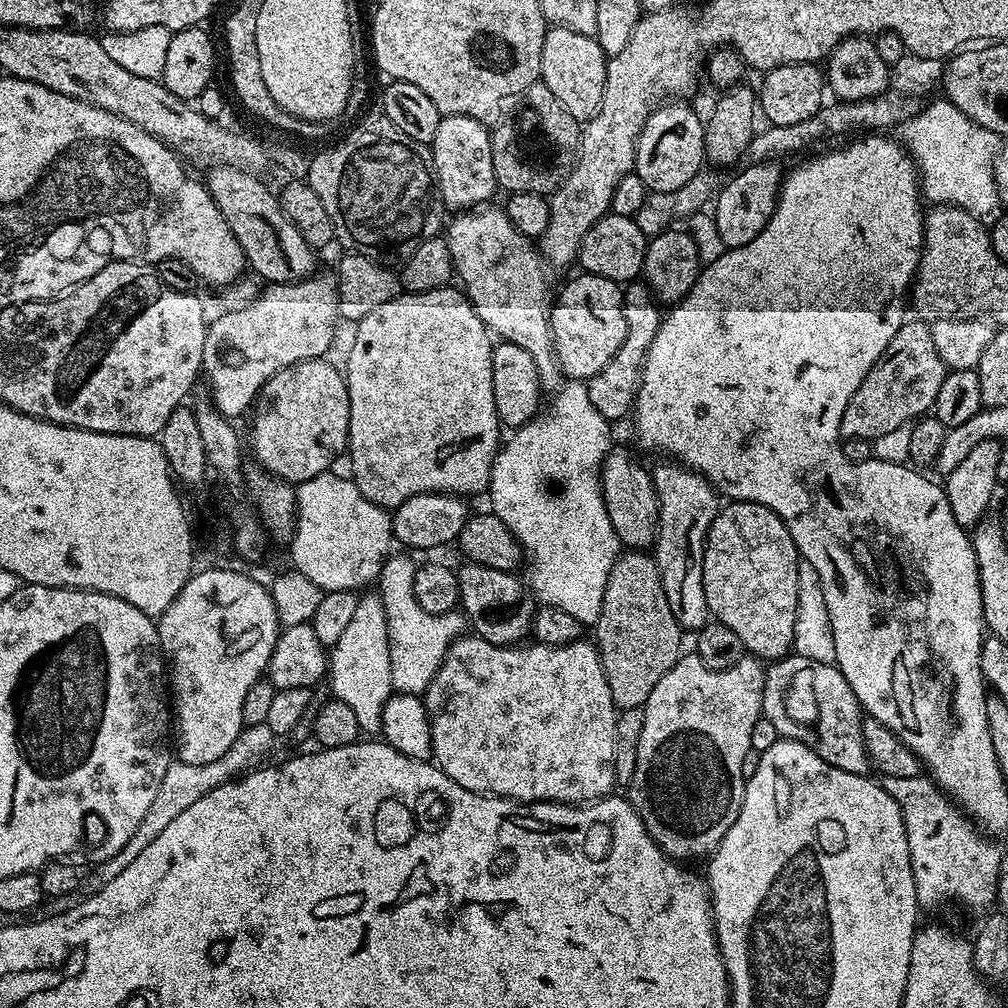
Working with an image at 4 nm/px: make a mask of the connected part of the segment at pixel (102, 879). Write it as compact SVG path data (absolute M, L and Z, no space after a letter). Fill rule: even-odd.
M268 724L246 726L238 734L238 738L234 738L234 746L230 746L230 750L214 762L191 764L182 762L178 758L173 759L168 765L166 775L162 777L162 786L158 786L154 806L150 806L150 810L146 810L146 818L142 818L134 838L130 838L130 842L126 842L126 846L122 850L118 850L118 854L107 857L101 868L93 867L89 871L84 881L80 883L79 895L81 897L92 896L98 890L102 890L102 886L114 882L114 878L118 878L118 874L122 874L122 870L126 870L126 866L130 866L130 862L134 862L134 858L138 858L138 854L142 854L142 850L146 850L146 846L150 846L150 842L154 842L154 838L158 838L158 834L162 834L162 830L166 830L166 826L170 826L170 822L174 822L174 818L178 818L178 814L182 814L182 810L194 806L194 802L198 802L198 798L210 794L210 790L227 784L229 780L263 765L267 761L264 759L267 758L272 743L274 743L274 737Z

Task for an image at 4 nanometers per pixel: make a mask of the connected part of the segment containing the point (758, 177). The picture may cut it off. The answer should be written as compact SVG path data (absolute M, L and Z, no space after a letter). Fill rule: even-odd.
M752 162L744 168L728 185L721 187L714 196L714 215L718 226L718 235L722 238L725 249L746 246L770 222L776 209L780 194L782 171L776 162Z

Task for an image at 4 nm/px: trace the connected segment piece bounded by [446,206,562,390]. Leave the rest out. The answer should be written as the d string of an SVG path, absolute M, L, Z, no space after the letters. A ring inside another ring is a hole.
M492 207L464 210L453 215L456 217L449 224L447 221L446 239L455 275L478 318L488 325L489 333L505 344L522 346L522 350L528 351L534 366L538 366L541 389L555 390L562 383L562 373L552 349L550 313L554 292L548 289L545 261L537 245L512 225L503 207Z

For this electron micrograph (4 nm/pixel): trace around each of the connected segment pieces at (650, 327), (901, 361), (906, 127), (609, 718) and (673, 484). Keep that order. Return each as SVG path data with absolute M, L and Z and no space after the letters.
M640 282L629 283L624 290L624 315L626 317L626 338L618 353L596 376L592 376L587 383L587 393L595 409L610 422L631 413L635 405L635 396L640 388L640 375L643 372L645 354L648 352L654 334L658 334L658 326L662 319L662 312L656 309L657 303L648 288Z
M919 318L905 319L898 334L890 338L890 346L882 350L882 358L878 358L870 374L862 378L862 386L854 390L840 419L841 437L875 441L903 424L911 425L935 405L945 375L946 369L942 358L938 358L938 350L934 350L928 324Z
M947 98L939 99L933 104L925 103L916 116L902 125L902 144L916 166L923 199L932 200L928 202L936 206L953 204L977 218L991 217L1000 204L1000 195L996 189L996 153L1000 151L1001 137L966 118L966 114L962 114L962 110L958 110L958 106L951 104Z
M465 634L459 640L453 640L440 664L440 669L434 674L430 686L422 694L424 709L430 722L431 759L436 767L466 790L483 792L490 796L502 796L509 800L521 802L551 802L579 806L593 800L602 800L609 795L617 787L616 775L614 774L614 746L616 745L618 709L612 702L610 686L606 682L606 674L602 670L600 654L596 651L595 643L584 643L550 646L549 644L528 642L523 646L509 646L491 644L475 634Z
M679 462L664 463L668 464L651 469L660 507L654 559L666 590L666 602L670 602L670 610L674 610L674 618L681 629L699 630L710 620L706 590L702 586L704 544L714 518L720 513L722 500L716 489L699 472L685 468Z

